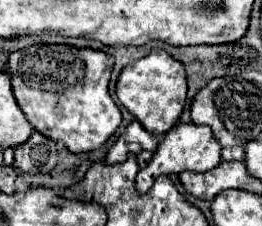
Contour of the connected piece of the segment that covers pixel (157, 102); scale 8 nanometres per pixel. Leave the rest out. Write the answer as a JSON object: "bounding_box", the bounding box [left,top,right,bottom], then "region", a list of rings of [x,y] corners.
{"bounding_box":[117,50,187,136],"region":[[[153,50],[123,68],[117,80],[117,98],[151,134],[163,136],[177,124],[187,100],[185,68],[165,50]]]}

